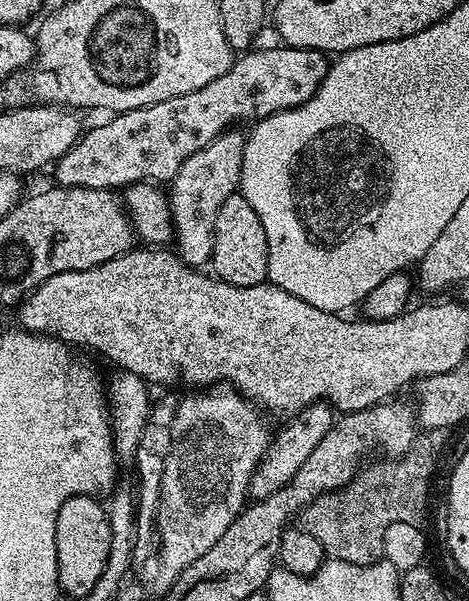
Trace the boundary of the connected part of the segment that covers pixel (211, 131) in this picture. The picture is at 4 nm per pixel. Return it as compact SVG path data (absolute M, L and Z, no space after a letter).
M258 47L238 55L227 74L207 82L201 90L110 115L106 124L97 124L90 132L82 131L75 146L56 160L56 183L63 188L124 190L131 184L169 182L195 150L207 146L230 126L240 125L240 120L256 122L307 102L329 73L326 53L310 48L276 47Z

